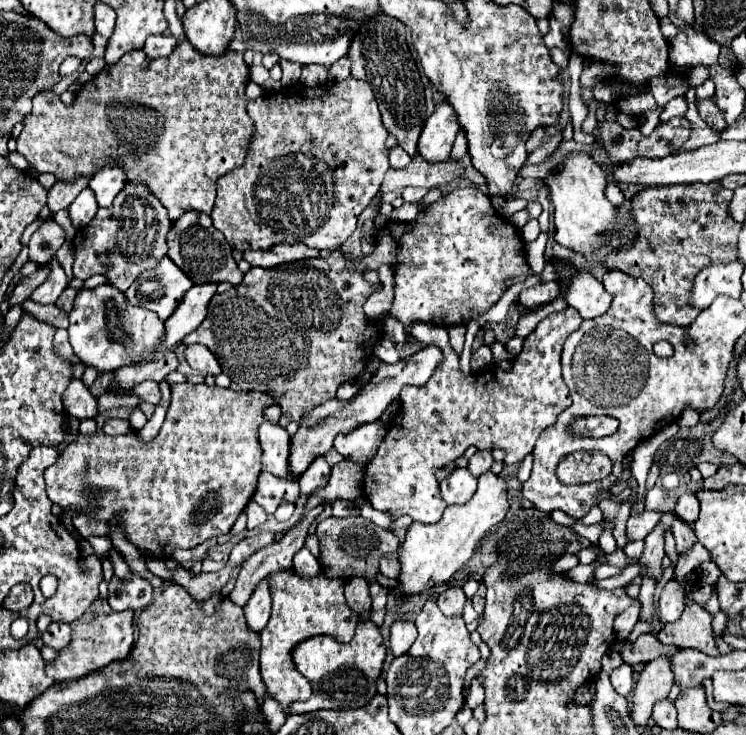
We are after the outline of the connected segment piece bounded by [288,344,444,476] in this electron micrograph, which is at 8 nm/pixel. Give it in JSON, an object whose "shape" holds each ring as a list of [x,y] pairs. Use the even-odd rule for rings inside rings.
{"shape":[[[430,344],[430,346],[422,348],[422,350],[418,350],[416,354],[412,354],[410,358],[400,360],[396,364],[384,364],[382,362],[380,368],[376,370],[376,374],[370,378],[370,382],[356,394],[356,398],[350,398],[350,400],[332,398],[326,404],[316,406],[316,410],[312,410],[312,414],[304,414],[304,418],[298,422],[300,424],[298,432],[294,436],[290,436],[292,454],[288,458],[288,464],[292,468],[292,474],[294,476],[304,474],[304,470],[308,470],[308,466],[314,462],[314,458],[324,456],[332,448],[332,442],[334,442],[334,438],[338,434],[348,434],[348,432],[356,430],[362,424],[376,422],[384,414],[388,404],[398,398],[398,394],[400,394],[404,384],[424,386],[430,380],[434,368],[442,362],[442,358],[444,356],[442,356],[440,348]]]}

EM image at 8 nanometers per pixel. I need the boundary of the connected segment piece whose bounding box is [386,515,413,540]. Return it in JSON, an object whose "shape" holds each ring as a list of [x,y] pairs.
{"shape":[[[401,516],[393,522],[390,528],[386,528],[393,533],[395,533],[400,540],[405,538],[405,531],[407,531],[408,527],[412,524],[413,519],[410,516]]]}

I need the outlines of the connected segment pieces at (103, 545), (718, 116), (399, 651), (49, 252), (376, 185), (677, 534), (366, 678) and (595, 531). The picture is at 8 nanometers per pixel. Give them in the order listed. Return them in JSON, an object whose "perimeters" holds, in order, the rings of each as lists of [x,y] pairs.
{"perimeters":[[[[90,536],[88,542],[94,546],[96,556],[100,556],[100,554],[104,554],[104,552],[108,552],[112,548],[112,542],[110,542],[108,536]]],[[[714,96],[708,98],[708,100],[696,100],[696,106],[698,106],[700,118],[702,118],[714,132],[724,132],[724,130],[730,128],[730,124],[724,124],[724,116],[722,116],[722,112],[720,112]]],[[[396,620],[390,628],[390,648],[394,656],[402,656],[416,640],[416,626],[410,620]]],[[[48,218],[30,238],[28,260],[44,266],[48,260],[54,258],[54,254],[62,244],[64,244],[64,230],[54,220]]],[[[352,76],[340,82],[328,80],[316,88],[296,82],[250,100],[248,114],[256,126],[256,136],[244,166],[222,176],[216,184],[218,196],[210,214],[214,226],[240,252],[266,250],[280,242],[302,242],[316,250],[340,248],[354,232],[360,212],[380,192],[384,172],[388,170],[388,150],[384,146],[388,132],[382,126],[370,84]]],[[[674,518],[672,534],[676,538],[676,550],[678,550],[678,554],[688,552],[696,544],[696,534],[694,534],[692,526],[690,524],[684,524],[680,518]]],[[[360,622],[356,628],[354,638],[350,644],[340,644],[330,636],[316,636],[306,642],[300,642],[294,652],[292,660],[300,674],[308,678],[312,684],[312,698],[306,702],[294,702],[290,706],[292,714],[306,714],[314,710],[334,708],[362,708],[376,696],[376,680],[382,672],[386,658],[386,646],[382,640],[382,634],[374,622]]],[[[574,522],[572,526],[570,526],[574,532],[578,532],[582,538],[586,538],[586,540],[590,540],[592,544],[596,544],[598,542],[598,538],[600,538],[600,534],[602,534],[602,524],[592,524],[592,526],[584,526],[584,524],[580,524],[580,522]]]]}

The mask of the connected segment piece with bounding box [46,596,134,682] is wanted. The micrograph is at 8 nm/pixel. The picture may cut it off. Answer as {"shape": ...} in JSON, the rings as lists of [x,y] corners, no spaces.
{"shape":[[[98,596],[96,602],[92,604],[92,610],[88,610],[88,614],[82,614],[76,622],[70,624],[72,626],[72,642],[68,648],[60,650],[60,656],[52,664],[46,664],[46,674],[58,682],[74,680],[84,674],[90,674],[92,670],[106,666],[108,662],[126,658],[130,654],[132,642],[134,642],[132,620],[134,620],[132,610],[114,612],[106,604],[106,598]]]}

